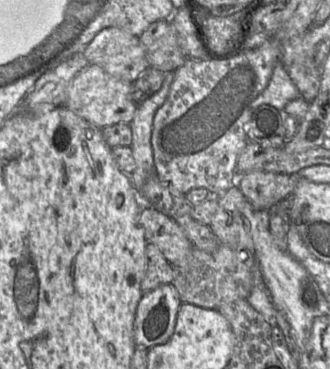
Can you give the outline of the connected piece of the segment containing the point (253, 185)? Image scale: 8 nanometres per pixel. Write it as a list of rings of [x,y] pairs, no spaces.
[[[250,171],[237,180],[237,186],[255,210],[268,210],[288,198],[295,184],[296,175],[268,171]]]

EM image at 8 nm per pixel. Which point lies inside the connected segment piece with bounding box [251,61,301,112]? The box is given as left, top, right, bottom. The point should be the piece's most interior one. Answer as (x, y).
(280, 90)

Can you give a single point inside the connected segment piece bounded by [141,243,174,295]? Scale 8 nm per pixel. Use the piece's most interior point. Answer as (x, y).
(159, 271)

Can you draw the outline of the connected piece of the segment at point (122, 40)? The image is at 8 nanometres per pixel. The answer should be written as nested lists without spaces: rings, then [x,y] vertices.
[[[105,28],[88,44],[83,54],[90,64],[103,68],[110,75],[134,82],[149,68],[145,49],[139,37],[119,28]]]

